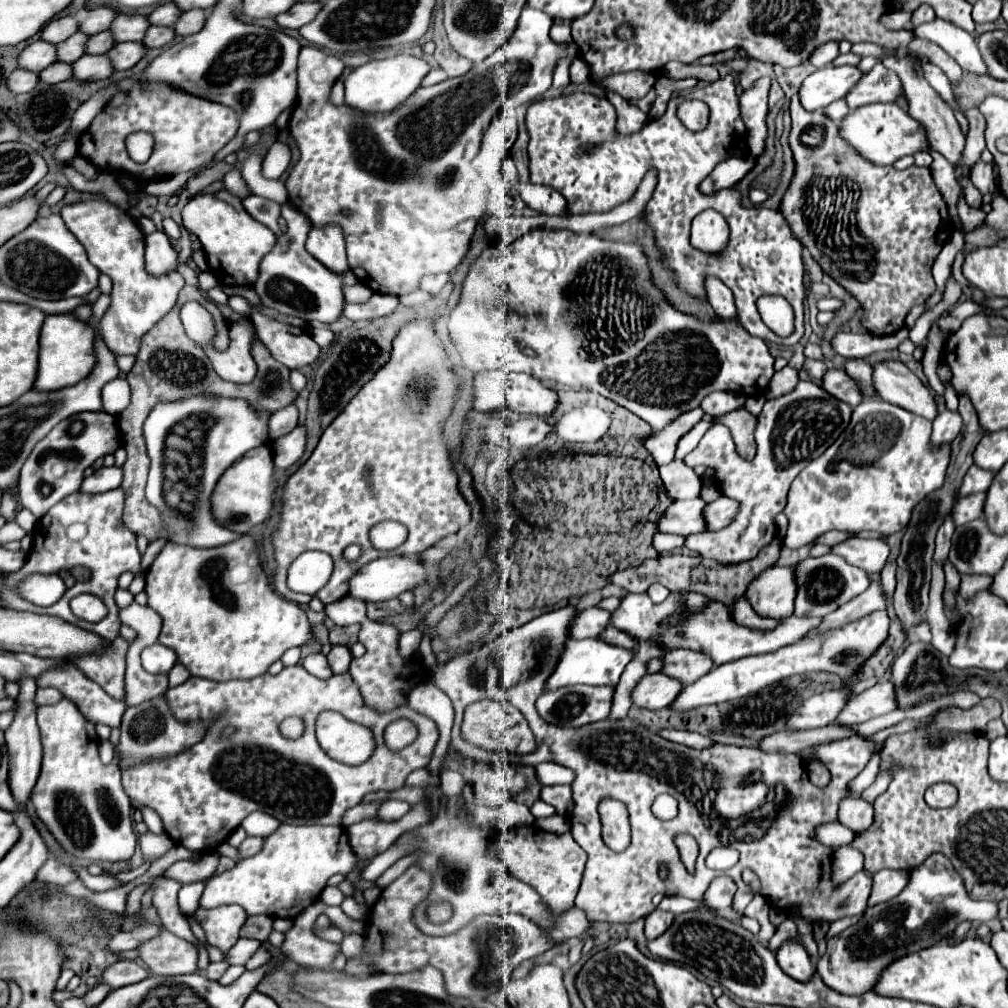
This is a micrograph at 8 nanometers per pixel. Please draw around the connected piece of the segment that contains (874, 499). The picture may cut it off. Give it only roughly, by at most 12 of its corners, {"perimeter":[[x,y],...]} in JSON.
{"perimeter":[[880,397],[794,479],[784,545],[892,535],[950,445]]}

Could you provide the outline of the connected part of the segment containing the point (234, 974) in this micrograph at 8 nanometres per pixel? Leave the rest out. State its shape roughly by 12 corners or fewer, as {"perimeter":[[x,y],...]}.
{"perimeter":[[232,965],[220,977],[222,985],[236,981],[244,971],[244,965]]}

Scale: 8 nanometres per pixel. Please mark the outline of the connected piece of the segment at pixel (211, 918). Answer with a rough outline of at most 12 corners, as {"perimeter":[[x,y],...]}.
{"perimeter":[[240,905],[198,909],[206,943],[224,955],[248,919]]}

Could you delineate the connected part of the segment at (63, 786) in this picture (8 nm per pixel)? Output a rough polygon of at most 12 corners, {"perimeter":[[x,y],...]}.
{"perimeter":[[72,701],[38,707],[30,801],[72,857],[128,861],[120,767]]}

